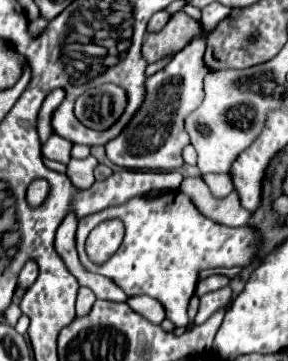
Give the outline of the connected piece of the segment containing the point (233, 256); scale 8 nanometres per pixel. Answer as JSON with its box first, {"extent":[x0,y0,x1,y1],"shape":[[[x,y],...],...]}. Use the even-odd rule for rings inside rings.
{"extent":[77,191,261,327],"shape":[[[171,191],[155,199],[133,197],[123,205],[107,207],[99,213],[83,217],[77,227],[77,251],[83,267],[115,281],[127,297],[149,295],[157,299],[165,309],[165,317],[173,321],[175,327],[189,325],[187,305],[195,293],[201,271],[217,267],[247,267],[259,255],[259,249],[261,235],[255,227],[219,225],[199,213],[193,201],[181,191]],[[115,217],[125,225],[121,249],[117,249],[117,253],[103,265],[95,265],[85,253],[85,239],[101,221]]]}

